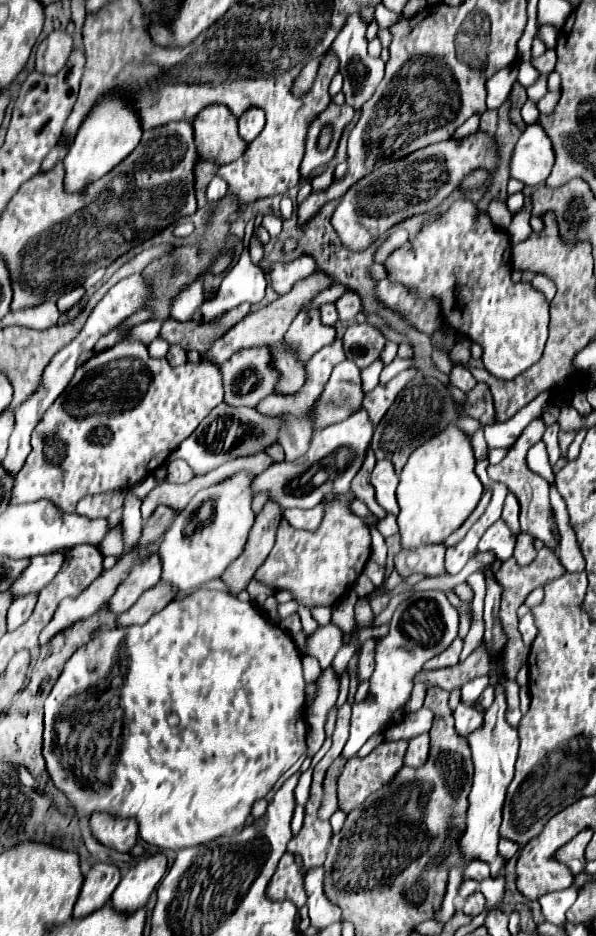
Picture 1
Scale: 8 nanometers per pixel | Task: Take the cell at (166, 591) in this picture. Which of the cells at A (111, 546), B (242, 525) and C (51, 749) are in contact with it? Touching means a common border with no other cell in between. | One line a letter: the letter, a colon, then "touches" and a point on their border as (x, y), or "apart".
A: apart
B: touches (169, 584)
C: touches (148, 619)

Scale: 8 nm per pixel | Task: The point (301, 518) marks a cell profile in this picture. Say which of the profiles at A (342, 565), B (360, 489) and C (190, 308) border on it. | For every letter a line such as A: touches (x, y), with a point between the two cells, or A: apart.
A: touches (306, 529)
B: apart
C: apart

